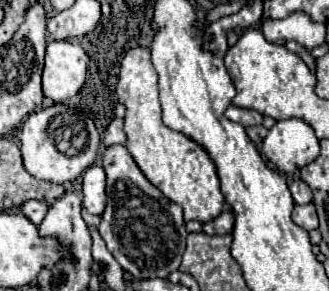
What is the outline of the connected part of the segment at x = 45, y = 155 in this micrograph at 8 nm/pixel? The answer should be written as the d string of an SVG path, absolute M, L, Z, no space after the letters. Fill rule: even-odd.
M53 104L49 108L29 114L29 118L21 128L19 142L27 172L39 180L55 184L67 184L73 182L77 176L81 176L81 172L95 162L101 144L93 120L83 112L67 108L63 104Z

